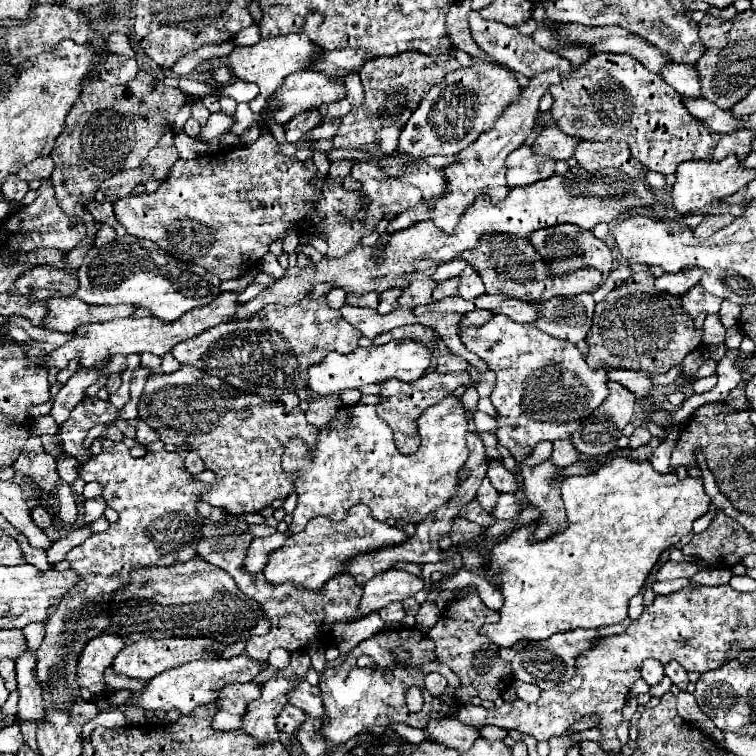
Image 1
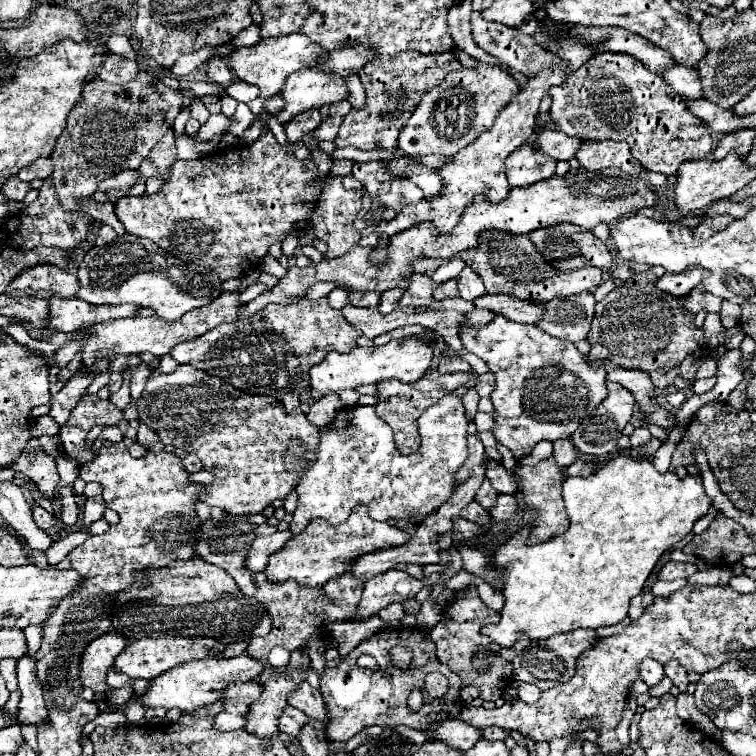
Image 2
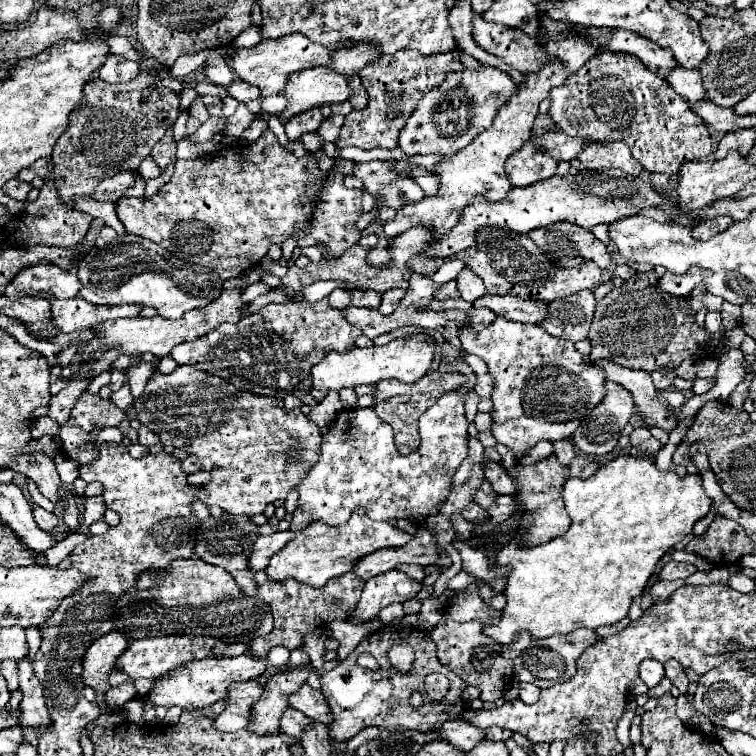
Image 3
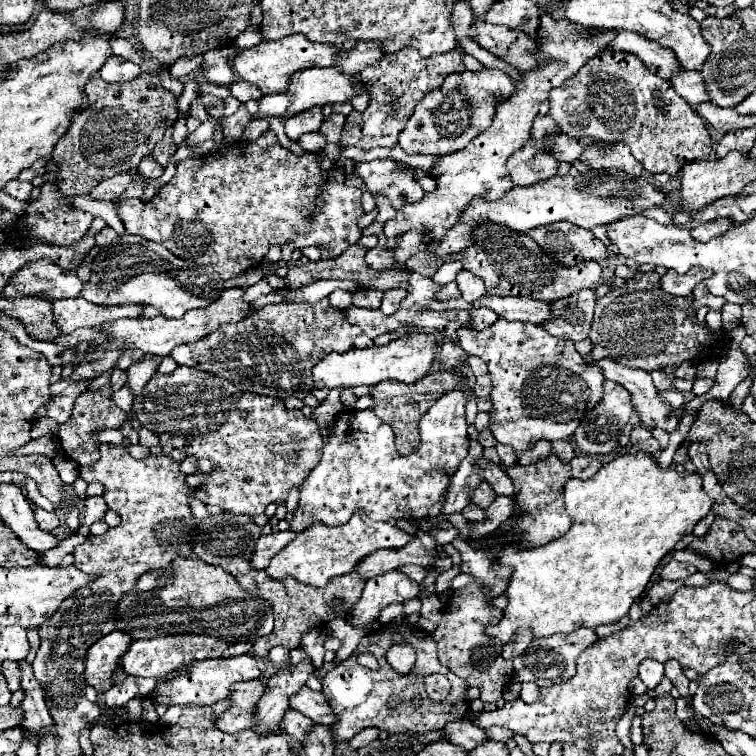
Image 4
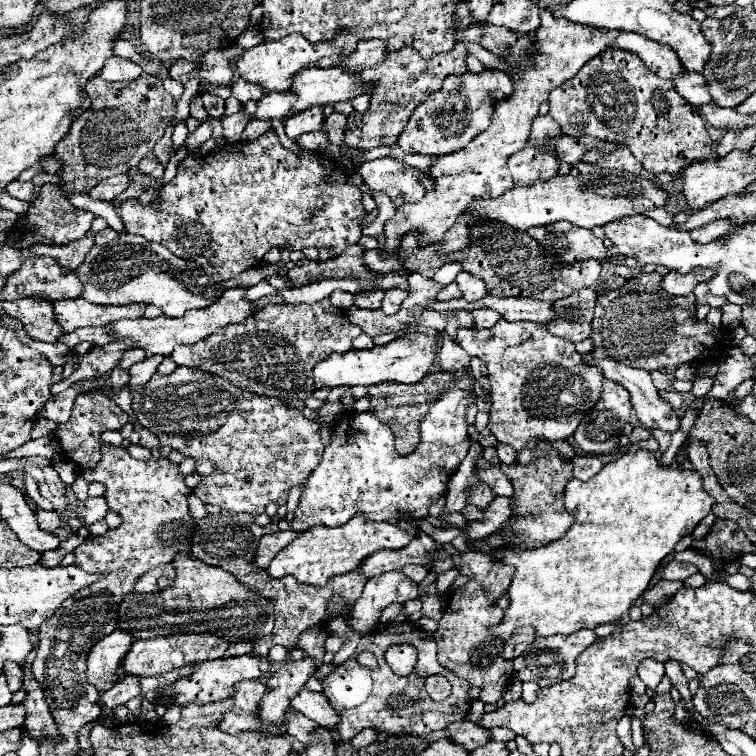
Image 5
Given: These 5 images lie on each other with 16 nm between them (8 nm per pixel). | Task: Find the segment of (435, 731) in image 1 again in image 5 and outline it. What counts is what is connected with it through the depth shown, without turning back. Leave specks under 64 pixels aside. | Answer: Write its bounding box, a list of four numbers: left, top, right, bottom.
[446,720,488,752]

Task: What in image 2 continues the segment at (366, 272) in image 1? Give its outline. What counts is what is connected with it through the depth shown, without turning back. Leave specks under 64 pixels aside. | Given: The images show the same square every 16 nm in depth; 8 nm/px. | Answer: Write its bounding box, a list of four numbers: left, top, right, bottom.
[238,168,656,318]

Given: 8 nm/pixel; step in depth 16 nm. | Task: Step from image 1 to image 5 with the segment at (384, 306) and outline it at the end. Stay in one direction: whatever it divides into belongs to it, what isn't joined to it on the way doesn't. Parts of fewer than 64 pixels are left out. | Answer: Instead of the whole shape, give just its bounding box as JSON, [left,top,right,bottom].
[382,290,408,314]

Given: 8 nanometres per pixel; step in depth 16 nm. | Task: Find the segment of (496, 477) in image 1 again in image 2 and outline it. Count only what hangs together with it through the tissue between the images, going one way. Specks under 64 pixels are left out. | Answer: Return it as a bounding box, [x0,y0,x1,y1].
[486,460,518,494]

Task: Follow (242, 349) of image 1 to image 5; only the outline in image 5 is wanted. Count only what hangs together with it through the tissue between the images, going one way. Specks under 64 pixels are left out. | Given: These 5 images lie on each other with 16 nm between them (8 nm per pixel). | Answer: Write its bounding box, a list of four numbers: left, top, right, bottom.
[170,298,362,400]

